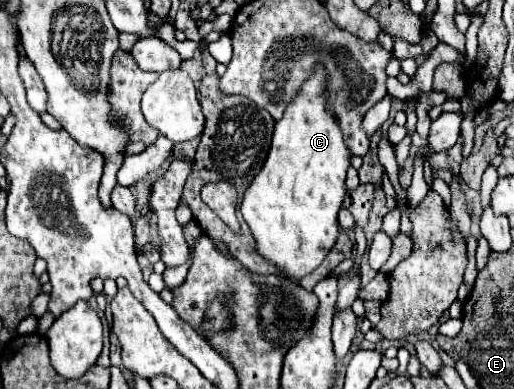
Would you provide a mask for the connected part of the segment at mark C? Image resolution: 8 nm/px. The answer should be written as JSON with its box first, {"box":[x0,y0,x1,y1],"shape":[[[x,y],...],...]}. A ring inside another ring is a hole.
{"box":[240,66,350,282],"shape":[[[316,66],[300,96],[276,122],[266,162],[248,186],[240,206],[256,240],[254,248],[262,258],[278,266],[282,278],[298,282],[314,272],[334,248],[340,234],[338,212],[346,194],[350,156],[336,118],[326,112],[326,72]]]}

